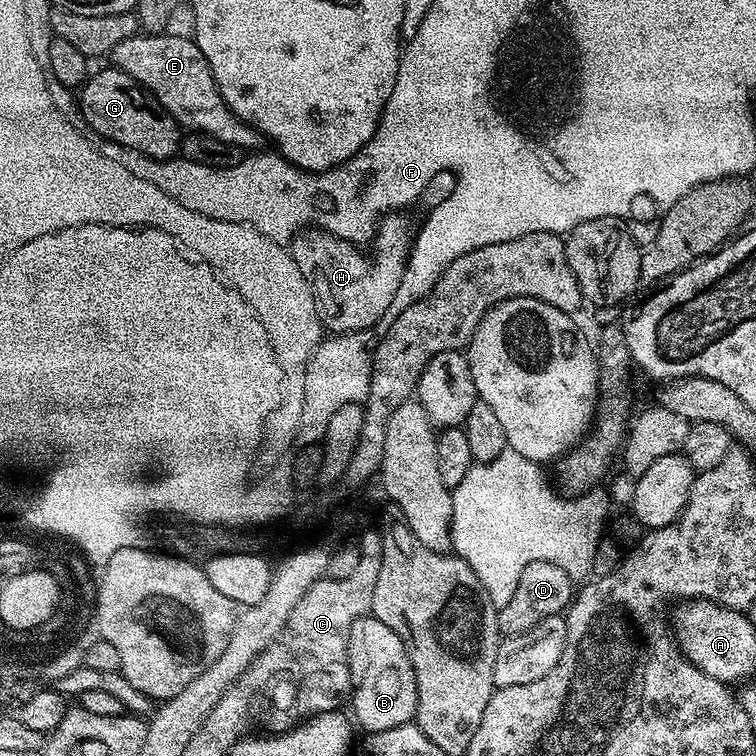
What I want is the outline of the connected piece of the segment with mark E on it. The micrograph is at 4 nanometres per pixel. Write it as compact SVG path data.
M137 34L126 38L126 42L118 42L110 54L110 60L117 68L121 68L130 78L134 78L147 90L156 101L166 109L168 113L176 119L176 123L181 129L193 132L205 132L214 138L218 138L227 144L233 144L245 150L252 150L257 147L256 143L261 143L262 137L256 129L243 124L236 115L228 109L226 102L222 98L218 86L212 77L210 66L198 50L195 39L184 36L168 36L169 34Z

